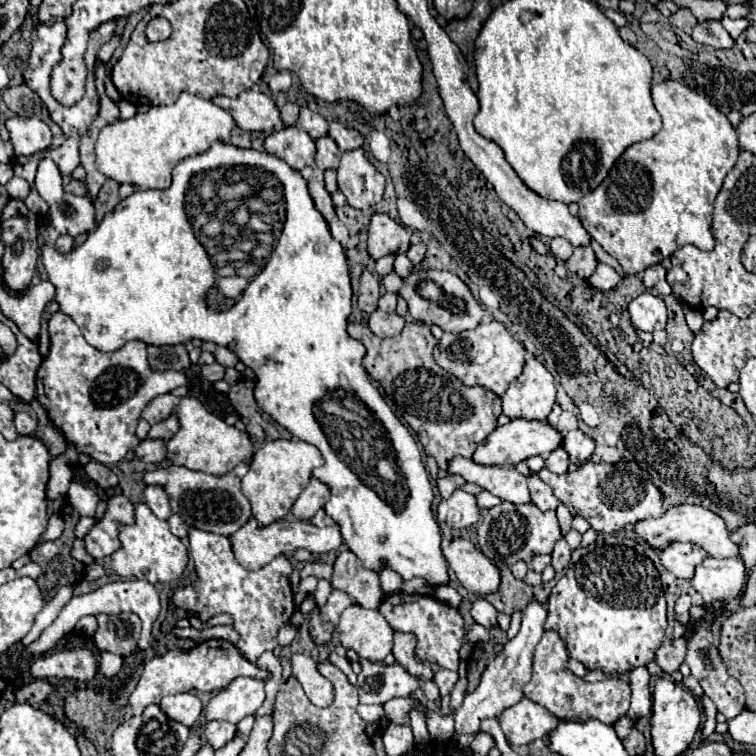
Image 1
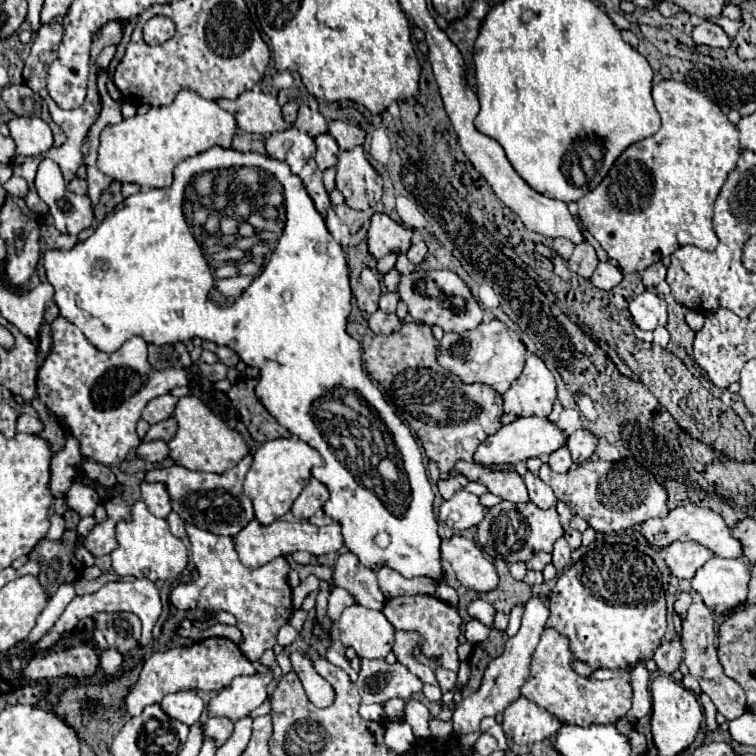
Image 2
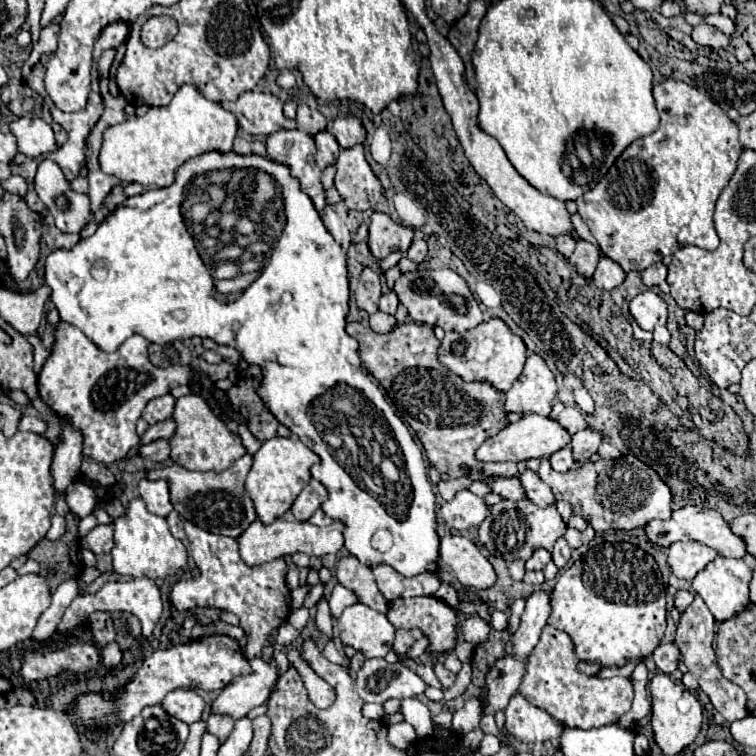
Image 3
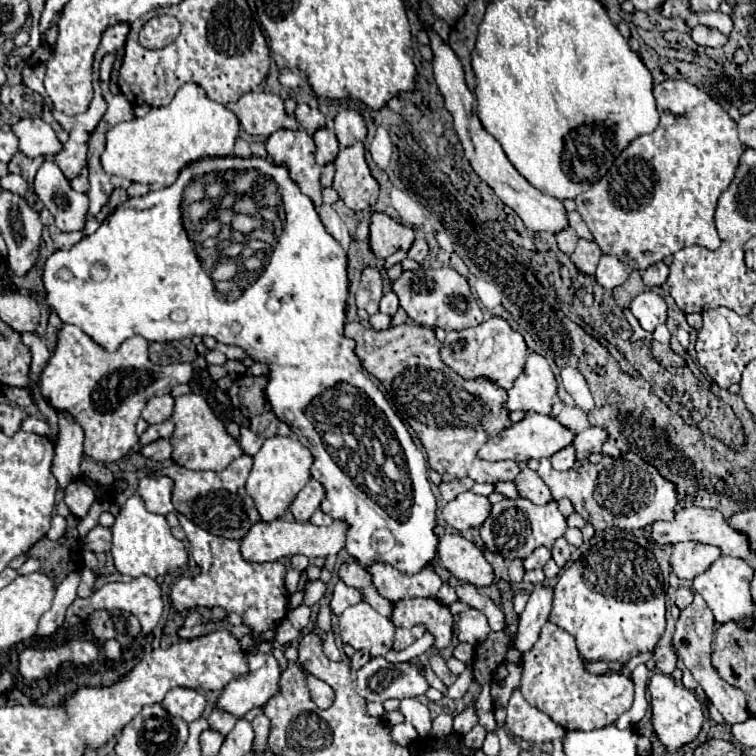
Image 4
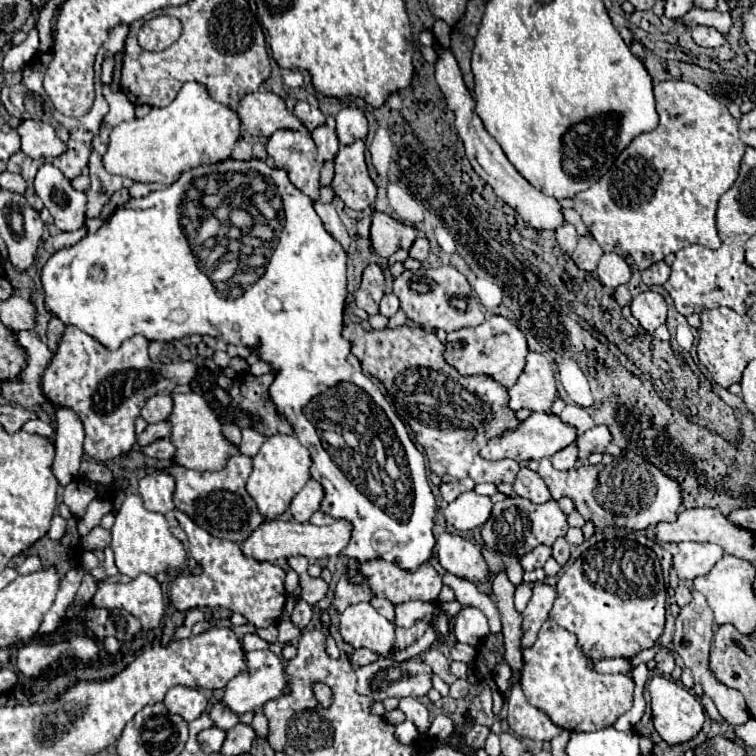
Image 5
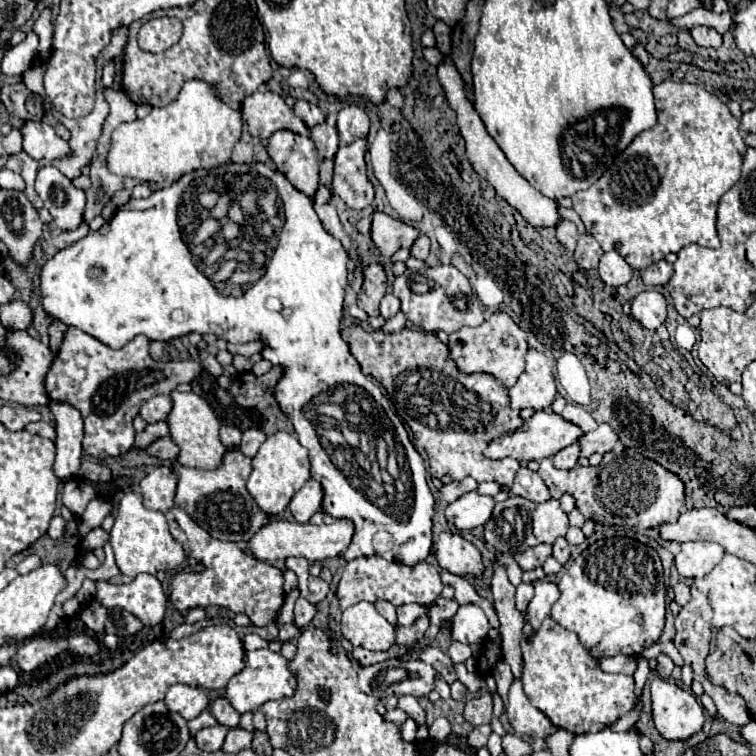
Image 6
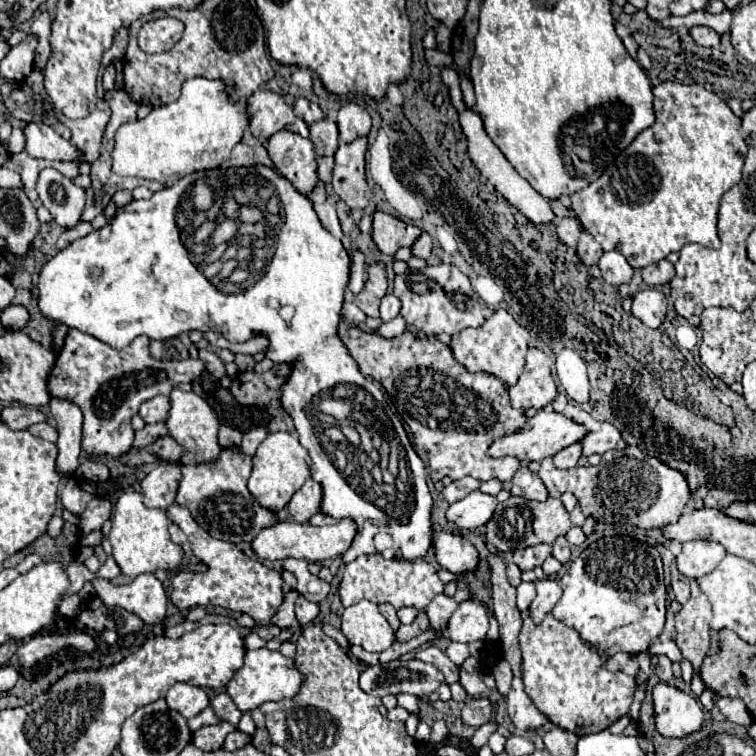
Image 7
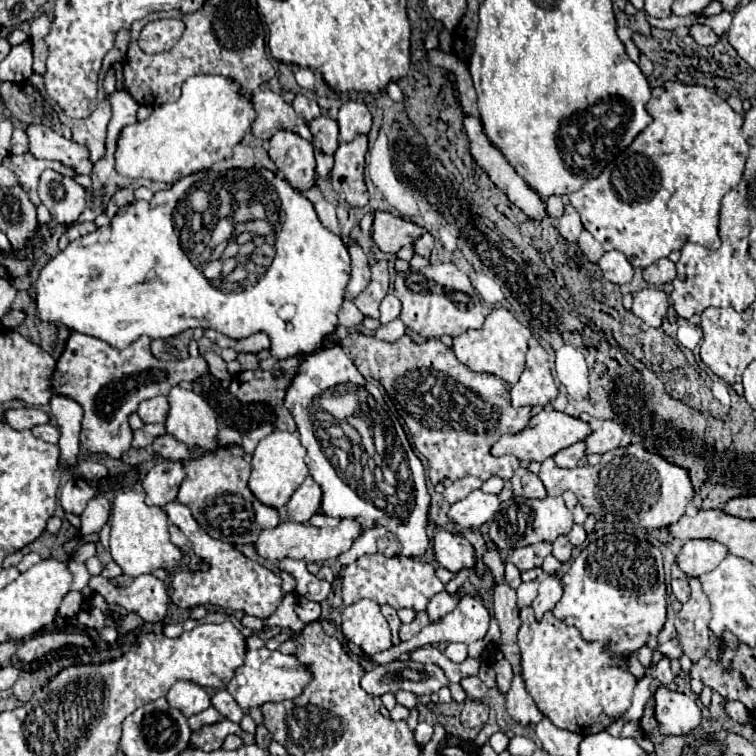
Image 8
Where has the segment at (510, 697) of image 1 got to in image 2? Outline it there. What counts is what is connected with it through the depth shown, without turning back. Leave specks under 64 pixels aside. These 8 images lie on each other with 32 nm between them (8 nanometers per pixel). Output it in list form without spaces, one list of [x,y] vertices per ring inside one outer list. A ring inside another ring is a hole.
[[[532,596],[526,602],[524,614],[522,614],[522,626],[518,630],[516,636],[512,636],[506,646],[502,656],[498,656],[494,662],[490,662],[488,670],[484,672],[484,680],[482,686],[478,688],[478,692],[474,692],[472,696],[464,698],[462,706],[454,710],[452,716],[452,724],[454,724],[454,732],[456,734],[468,734],[480,728],[480,720],[484,716],[496,716],[498,712],[502,712],[512,700],[516,700],[516,696],[520,696],[520,686],[524,684],[524,680],[528,678],[528,666],[530,666],[530,656],[540,640],[540,634],[546,626],[550,608],[548,608],[548,598],[546,596]]]

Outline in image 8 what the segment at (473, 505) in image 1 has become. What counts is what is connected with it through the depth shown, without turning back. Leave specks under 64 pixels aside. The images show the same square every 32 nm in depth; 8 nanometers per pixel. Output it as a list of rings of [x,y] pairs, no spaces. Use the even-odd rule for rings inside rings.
[[[482,490],[470,492],[464,500],[452,504],[448,516],[462,528],[480,528],[500,510],[500,498]]]

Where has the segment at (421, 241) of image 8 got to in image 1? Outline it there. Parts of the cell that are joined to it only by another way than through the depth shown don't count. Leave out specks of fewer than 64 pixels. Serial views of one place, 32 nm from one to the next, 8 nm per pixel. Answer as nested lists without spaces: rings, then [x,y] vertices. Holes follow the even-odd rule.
[[[422,242],[412,244],[412,246],[410,246],[410,250],[406,252],[406,256],[410,258],[410,262],[412,262],[412,264],[420,264],[420,262],[422,262],[422,258],[424,258],[424,254],[426,254],[426,246],[424,246]]]

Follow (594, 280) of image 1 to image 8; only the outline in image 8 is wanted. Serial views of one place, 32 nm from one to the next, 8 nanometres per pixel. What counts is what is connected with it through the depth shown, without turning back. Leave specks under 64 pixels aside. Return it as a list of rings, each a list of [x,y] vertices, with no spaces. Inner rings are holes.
[[[610,250],[606,252],[600,262],[598,262],[600,270],[604,272],[604,278],[608,278],[614,284],[626,284],[632,280],[634,276],[634,268],[628,262],[628,258],[624,256],[624,252],[620,250]]]

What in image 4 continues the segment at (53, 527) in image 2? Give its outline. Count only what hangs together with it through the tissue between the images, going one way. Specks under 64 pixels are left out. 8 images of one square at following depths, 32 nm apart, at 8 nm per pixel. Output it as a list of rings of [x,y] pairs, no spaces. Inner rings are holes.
[[[56,514],[54,518],[52,518],[52,528],[48,530],[48,538],[50,540],[58,540],[58,538],[62,538],[64,536],[64,530],[66,530],[66,520],[60,516],[60,514]]]

